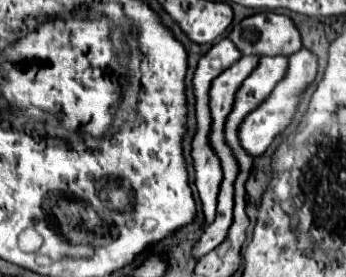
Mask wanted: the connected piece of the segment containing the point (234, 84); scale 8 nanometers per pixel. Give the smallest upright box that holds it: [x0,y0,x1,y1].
[209,55,261,119]

